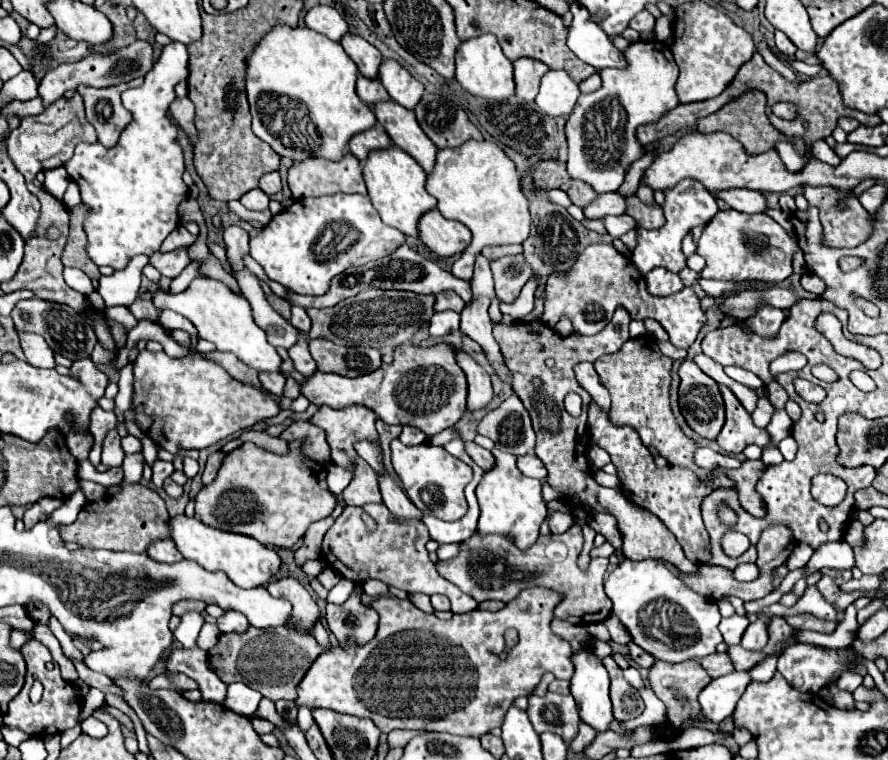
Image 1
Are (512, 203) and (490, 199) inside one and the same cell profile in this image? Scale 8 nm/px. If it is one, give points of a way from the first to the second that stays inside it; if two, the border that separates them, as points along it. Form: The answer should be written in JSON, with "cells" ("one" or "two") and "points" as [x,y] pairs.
{"cells":"one","points":[[501,200]]}

